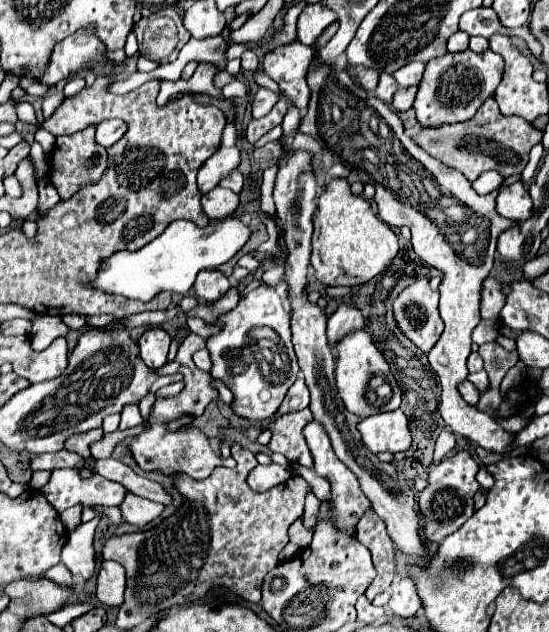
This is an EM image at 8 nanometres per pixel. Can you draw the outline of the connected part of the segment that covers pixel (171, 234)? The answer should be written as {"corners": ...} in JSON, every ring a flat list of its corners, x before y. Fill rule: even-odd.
{"corners":[[234,215,210,221,206,227,198,227,192,221,174,221,140,251,118,251,118,255,106,259,94,279,94,287,138,301,150,301,160,291,186,295,200,271,218,269,222,263,230,261,246,245,250,233,250,227]]}

